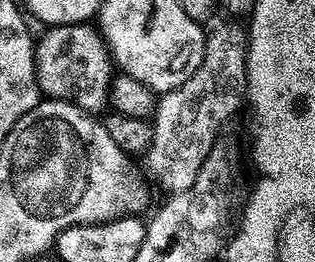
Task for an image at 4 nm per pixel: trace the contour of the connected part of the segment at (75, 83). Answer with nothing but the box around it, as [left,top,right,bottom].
[35,23,115,113]

